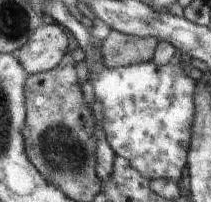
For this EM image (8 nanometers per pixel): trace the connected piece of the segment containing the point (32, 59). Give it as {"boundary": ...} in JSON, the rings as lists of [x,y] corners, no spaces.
{"boundary":[[[61,23],[41,25],[33,38],[19,50],[18,58],[30,75],[55,70],[69,53],[69,36]]]}

